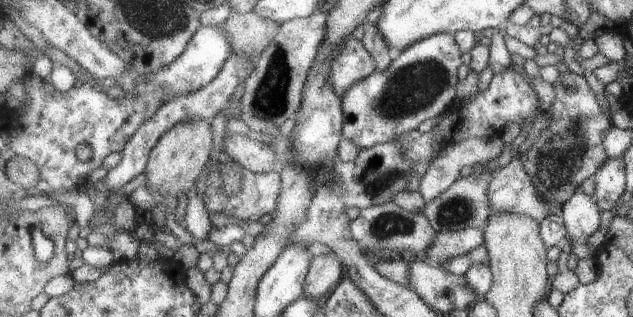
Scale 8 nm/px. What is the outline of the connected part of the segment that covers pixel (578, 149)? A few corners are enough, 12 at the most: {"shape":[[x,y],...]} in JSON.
{"shape":[[586,76],[554,87],[554,122],[520,157],[565,205],[611,158],[615,126]]}

